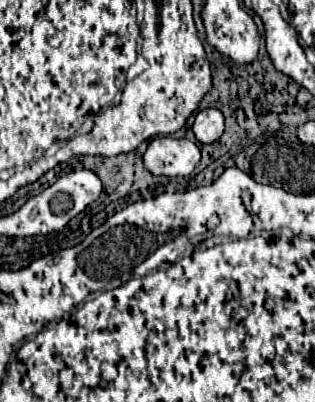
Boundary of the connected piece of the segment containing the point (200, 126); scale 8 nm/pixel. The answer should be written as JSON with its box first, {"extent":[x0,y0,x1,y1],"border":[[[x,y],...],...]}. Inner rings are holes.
{"extent":[192,109,224,143],"border":[[[202,109],[196,115],[192,131],[200,143],[214,143],[224,133],[224,115],[218,109]]]}

